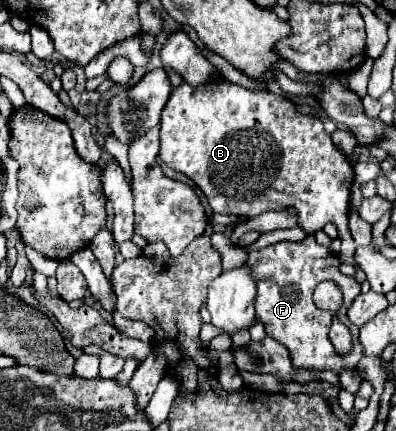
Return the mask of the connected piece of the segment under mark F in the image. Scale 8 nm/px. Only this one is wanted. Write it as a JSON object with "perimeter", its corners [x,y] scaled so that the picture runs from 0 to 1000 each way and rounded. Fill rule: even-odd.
{"perimeter":[[[778,545],[773,555],[747,559],[747,564],[707,559],[707,564],[667,573],[667,578],[646,578],[646,587],[626,587],[626,606],[616,610],[616,619],[631,624],[631,633],[646,652],[646,735],[652,735],[652,745],[667,749],[672,777],[682,777],[687,787],[707,791],[712,800],[722,800],[732,810],[737,842],[747,852],[773,852],[783,861],[838,856],[838,861],[859,865],[864,856],[894,856],[894,847],[914,828],[914,800],[904,791],[909,763],[894,749],[884,749],[884,740],[874,731],[884,703],[909,680],[909,657],[894,643],[864,638],[854,629],[854,615],[859,615],[854,596],[838,592],[833,578],[798,564],[798,555],[788,545]],[[823,647],[843,652],[869,680],[869,703],[854,722],[854,740],[884,763],[889,791],[894,791],[889,814],[869,819],[869,824],[854,819],[828,787],[838,731],[828,722],[808,722],[788,703],[793,666]]]}

